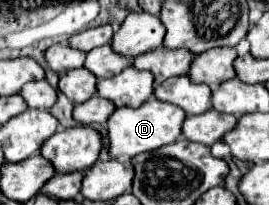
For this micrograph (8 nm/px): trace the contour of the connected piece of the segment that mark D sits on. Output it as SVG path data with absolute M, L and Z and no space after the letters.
M147 100L139 108L117 108L107 120L109 130L109 154L115 160L131 160L141 152L157 150L159 146L167 146L181 136L181 126L187 114L179 110L179 106L171 106L169 102Z

